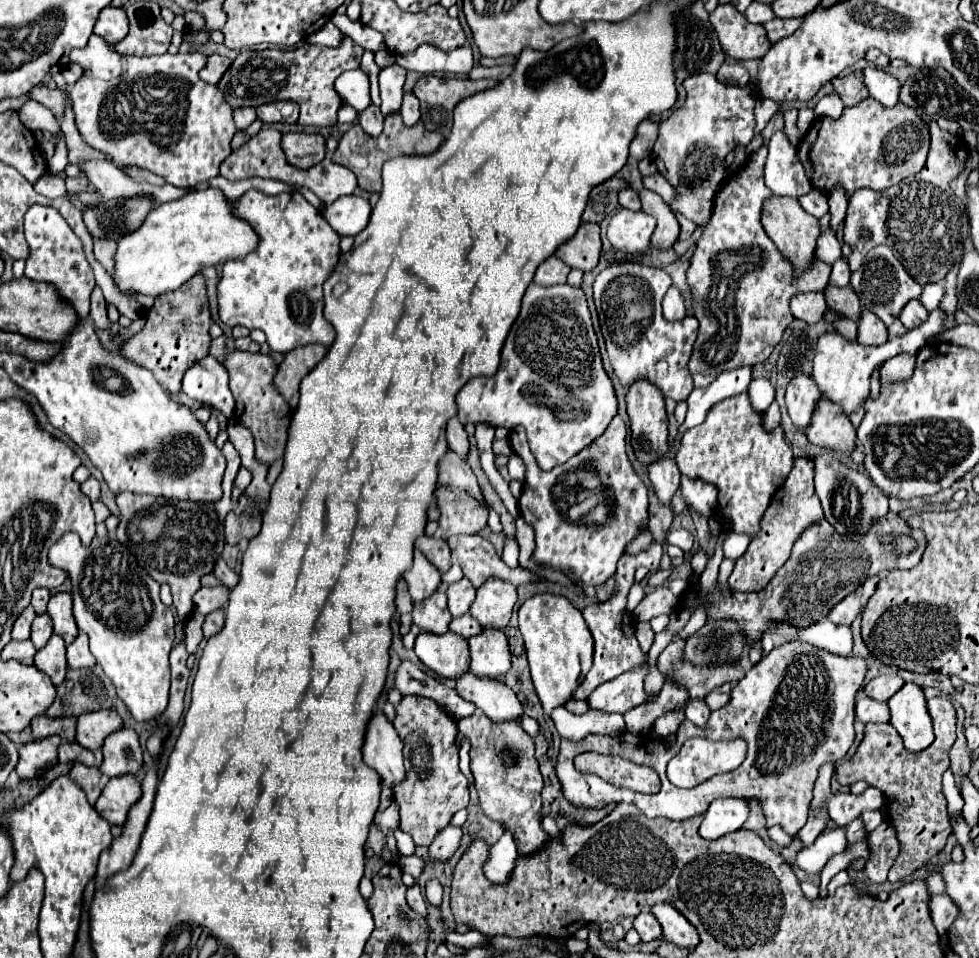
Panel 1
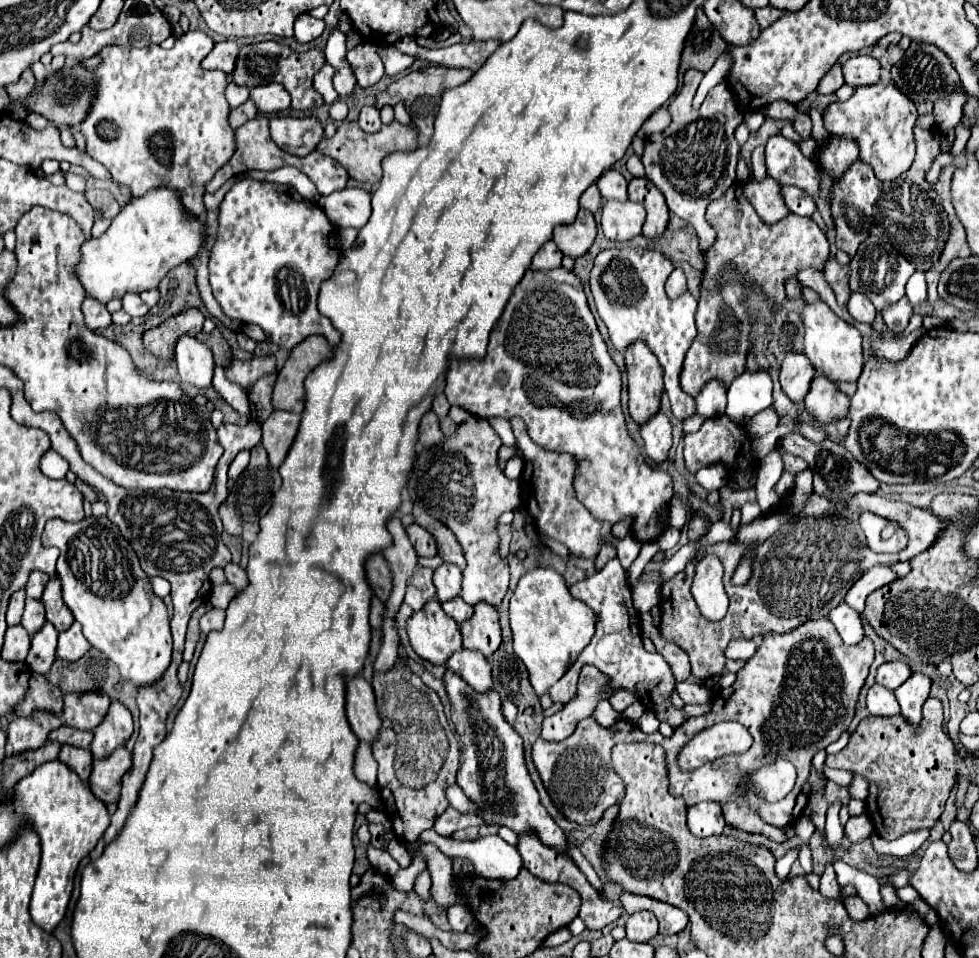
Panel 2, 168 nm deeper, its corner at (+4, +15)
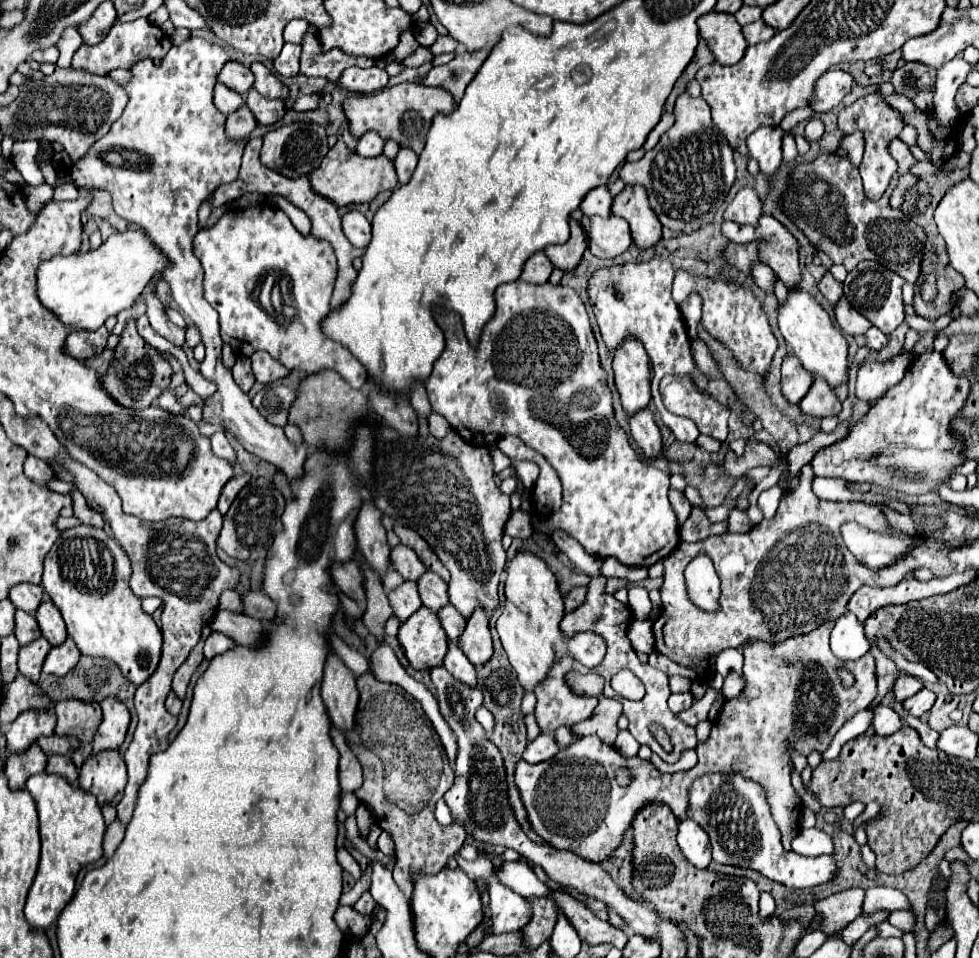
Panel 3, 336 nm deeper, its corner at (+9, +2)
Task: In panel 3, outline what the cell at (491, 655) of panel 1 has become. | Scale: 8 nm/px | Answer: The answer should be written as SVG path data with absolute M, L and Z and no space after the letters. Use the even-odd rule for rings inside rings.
M474 609L466 619L466 629L458 637L458 645L472 665L482 665L492 657L492 637L488 627L488 615L482 609Z

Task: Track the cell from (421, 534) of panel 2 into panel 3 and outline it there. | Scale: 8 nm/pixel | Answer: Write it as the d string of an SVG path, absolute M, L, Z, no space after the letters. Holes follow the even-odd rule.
M396 545L392 549L390 565L396 573L400 573L404 577L404 581L416 581L426 571L426 567L418 559L418 555L406 545Z

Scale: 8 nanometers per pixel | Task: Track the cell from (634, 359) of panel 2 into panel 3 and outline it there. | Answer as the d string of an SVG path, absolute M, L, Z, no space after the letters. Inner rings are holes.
M626 337L618 349L614 349L614 381L620 393L624 411L634 415L634 411L648 407L650 403L650 361L646 357L644 345L636 337Z

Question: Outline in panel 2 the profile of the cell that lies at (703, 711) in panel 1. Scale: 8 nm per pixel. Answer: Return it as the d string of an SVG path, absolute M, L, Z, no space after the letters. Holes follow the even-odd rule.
M685 680L685 682L679 682L675 688L677 688L677 692L679 692L679 696L683 698L685 704L709 704L711 692L705 684Z

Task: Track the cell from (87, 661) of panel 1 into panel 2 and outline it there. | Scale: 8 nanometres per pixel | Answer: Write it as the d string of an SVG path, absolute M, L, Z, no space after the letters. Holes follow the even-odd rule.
M73 622L73 626L65 632L59 634L59 644L57 644L57 656L63 660L79 660L87 650L91 648L91 644L87 642L87 638L81 632L81 624Z

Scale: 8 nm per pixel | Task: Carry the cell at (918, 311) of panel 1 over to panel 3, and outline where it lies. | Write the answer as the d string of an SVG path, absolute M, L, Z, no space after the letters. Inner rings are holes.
M870 327L868 331L866 331L866 347L870 349L870 351L880 351L884 345L886 345L886 335L884 333L878 333L878 329L876 327Z

